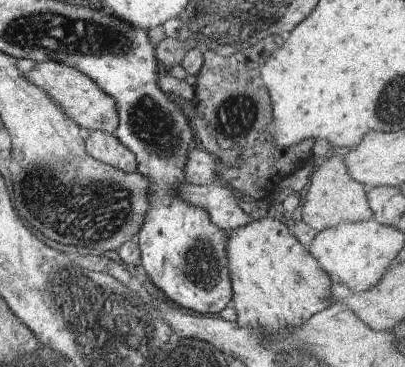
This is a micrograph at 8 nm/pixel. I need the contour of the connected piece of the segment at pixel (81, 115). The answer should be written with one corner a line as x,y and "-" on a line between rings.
55,61
36,62
32,70
24,75
26,81
44,89
58,103
58,107
81,129
100,130
110,134
114,134
118,129
119,117
116,101
108,93
104,93
93,79
78,69

